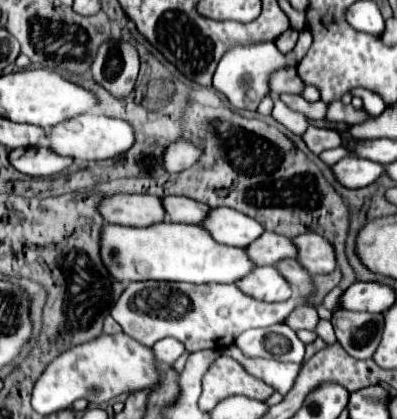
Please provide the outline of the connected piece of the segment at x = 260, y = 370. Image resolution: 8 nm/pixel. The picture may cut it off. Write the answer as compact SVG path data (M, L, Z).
M234 345L226 347L222 353L240 361L246 367L246 371L250 371L254 377L262 379L264 383L268 383L282 395L286 395L294 387L294 381L300 373L298 363L282 363L276 359L270 359L270 361L268 359L244 359L242 353L238 351L238 347L234 347Z

